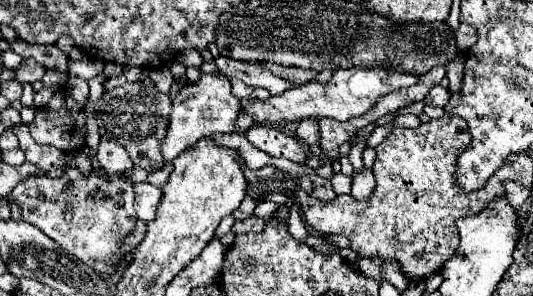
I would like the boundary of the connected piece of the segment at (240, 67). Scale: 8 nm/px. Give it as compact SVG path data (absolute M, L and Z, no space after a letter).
M219 55L215 59L215 65L219 73L223 73L225 77L241 79L245 85L251 85L251 87L263 87L271 95L281 95L285 89L291 87L291 83L283 81L281 77L275 77L271 71L267 71L259 63L245 63L245 61L235 61L235 59L227 59Z

